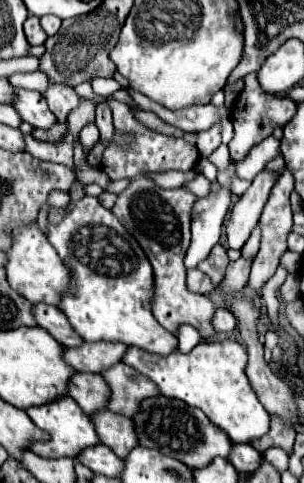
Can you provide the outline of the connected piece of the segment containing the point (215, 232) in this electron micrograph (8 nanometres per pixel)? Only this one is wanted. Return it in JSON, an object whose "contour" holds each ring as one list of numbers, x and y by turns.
{"contour":[[221,184,217,192,211,192,209,196,199,198,193,204,193,216,191,216,193,238,191,238,189,254,185,256,187,268,197,268,197,264,205,256,209,256,211,248,219,242,229,204,231,204,231,194]]}

